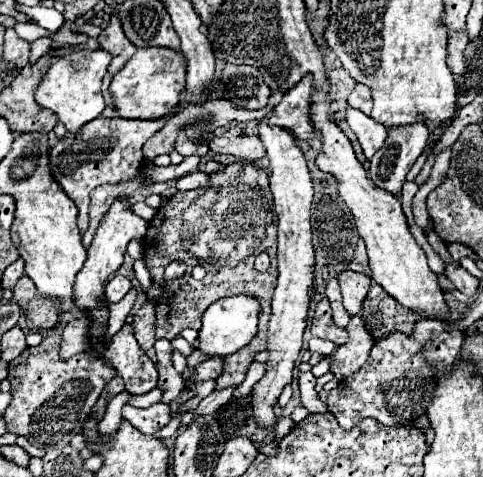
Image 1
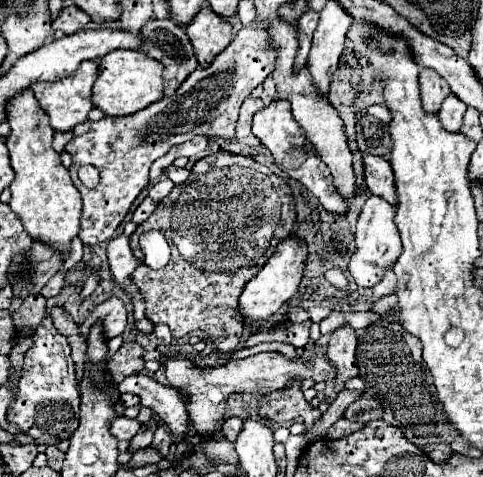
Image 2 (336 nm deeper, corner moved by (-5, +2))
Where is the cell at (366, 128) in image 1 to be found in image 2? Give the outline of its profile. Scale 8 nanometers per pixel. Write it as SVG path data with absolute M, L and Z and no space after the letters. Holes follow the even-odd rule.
M367 154L365 160L365 180L371 194L377 194L385 198L389 204L393 204L395 198L395 186L393 186L393 170L389 166L389 160L383 156Z

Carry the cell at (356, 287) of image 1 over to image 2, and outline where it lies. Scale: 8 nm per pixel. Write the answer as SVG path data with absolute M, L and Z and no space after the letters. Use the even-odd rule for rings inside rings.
M343 324L333 330L329 344L327 344L327 358L337 368L337 380L335 380L337 392L343 388L345 380L359 374L357 360L355 360L355 348L357 348L357 336L349 324Z

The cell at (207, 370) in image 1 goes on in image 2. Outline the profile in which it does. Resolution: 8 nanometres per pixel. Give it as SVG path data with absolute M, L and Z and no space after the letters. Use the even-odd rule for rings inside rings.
M151 418L151 420L149 420L147 424L143 424L143 426L141 426L141 430L133 436L129 450L131 450L131 452L137 452L139 448L149 446L149 444L151 444L151 440L153 440L155 430L157 430L157 420L155 420L155 418Z

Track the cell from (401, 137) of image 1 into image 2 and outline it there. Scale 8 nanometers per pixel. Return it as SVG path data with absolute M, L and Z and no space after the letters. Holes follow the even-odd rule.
M369 194L369 198L365 200L359 220L357 220L355 244L357 244L357 252L349 260L349 274L353 276L353 280L359 286L373 288L381 280L381 272L389 264L393 264L401 254L401 238L399 238L399 230L393 222L393 206L387 200L383 200L381 196Z

